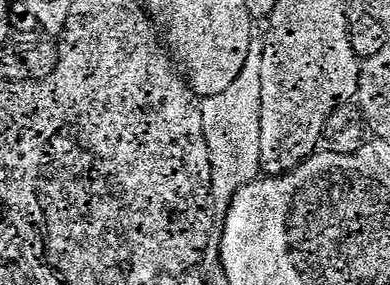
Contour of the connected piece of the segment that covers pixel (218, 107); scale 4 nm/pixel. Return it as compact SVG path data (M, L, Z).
M254 39L247 63L239 71L239 79L219 95L211 95L201 102L203 131L209 144L211 167L213 168L214 198L230 199L247 182L258 180L262 172L261 163L261 76L263 75L263 44Z

